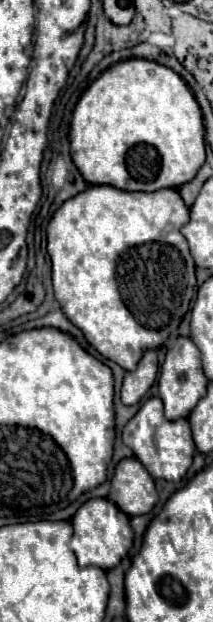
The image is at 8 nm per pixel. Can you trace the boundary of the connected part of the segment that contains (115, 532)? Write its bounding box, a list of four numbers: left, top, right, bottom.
[71,498,133,570]

